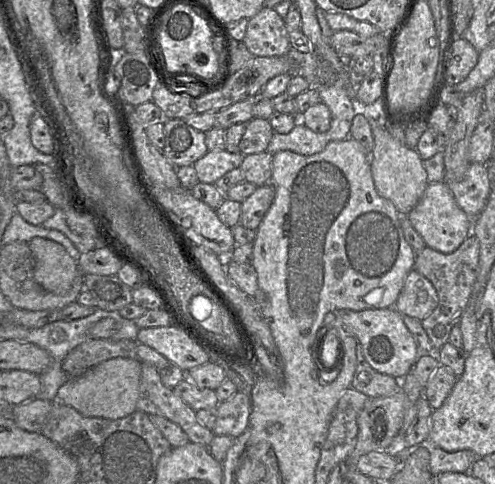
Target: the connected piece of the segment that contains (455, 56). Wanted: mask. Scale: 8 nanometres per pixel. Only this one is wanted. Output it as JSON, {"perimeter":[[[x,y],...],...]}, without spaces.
{"perimeter":[[[458,37],[453,43],[448,65],[446,78],[449,85],[457,85],[463,82],[474,69],[479,59],[479,52],[474,46]]]}

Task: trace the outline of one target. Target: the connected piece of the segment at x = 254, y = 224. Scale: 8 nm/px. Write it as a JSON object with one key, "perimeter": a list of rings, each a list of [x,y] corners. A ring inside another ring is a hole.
{"perimeter":[[[271,183],[258,186],[255,191],[241,203],[240,224],[256,231],[265,213],[270,208],[275,197]]]}

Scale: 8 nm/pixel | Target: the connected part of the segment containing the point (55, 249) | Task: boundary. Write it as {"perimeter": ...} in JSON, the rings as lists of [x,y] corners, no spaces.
{"perimeter":[[[35,237],[28,244],[35,262],[35,281],[54,294],[68,292],[80,269],[64,246],[43,237]]]}

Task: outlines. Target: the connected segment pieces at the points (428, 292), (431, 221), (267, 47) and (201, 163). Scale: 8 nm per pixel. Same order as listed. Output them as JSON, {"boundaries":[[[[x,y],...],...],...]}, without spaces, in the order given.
{"boundaries":[[[[412,269],[406,276],[393,307],[401,315],[422,321],[433,312],[437,305],[438,296],[432,283],[418,271]]],[[[444,181],[428,183],[422,197],[407,217],[426,246],[444,254],[454,252],[471,234],[472,218],[457,205]]],[[[269,7],[248,19],[243,42],[254,57],[284,57],[291,49],[283,18]]],[[[209,150],[193,164],[193,167],[200,182],[215,184],[227,172],[240,168],[243,157],[241,153]]]]}

